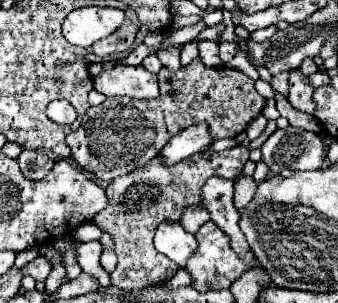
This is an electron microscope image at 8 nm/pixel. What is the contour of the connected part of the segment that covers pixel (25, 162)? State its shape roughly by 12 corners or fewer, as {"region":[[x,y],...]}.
{"region":[[23,151],[17,161],[27,179],[43,179],[53,159],[39,151]]}

